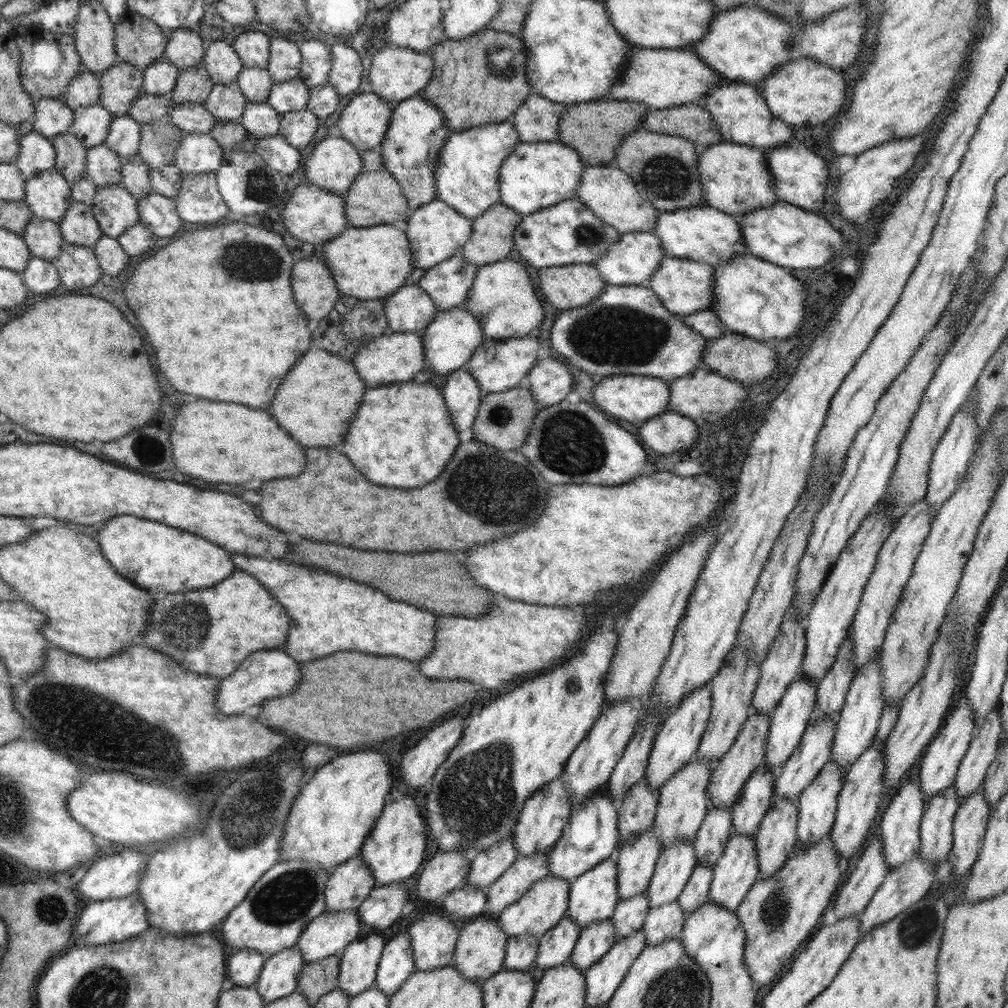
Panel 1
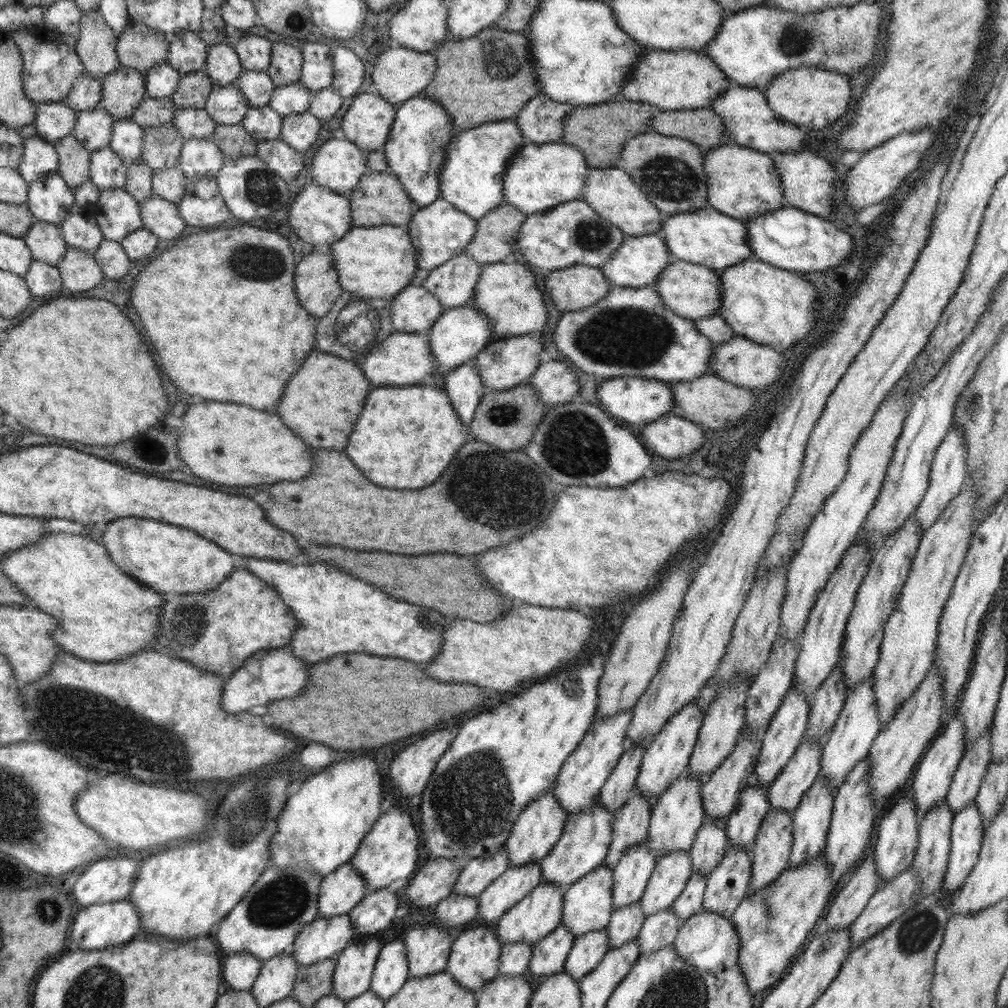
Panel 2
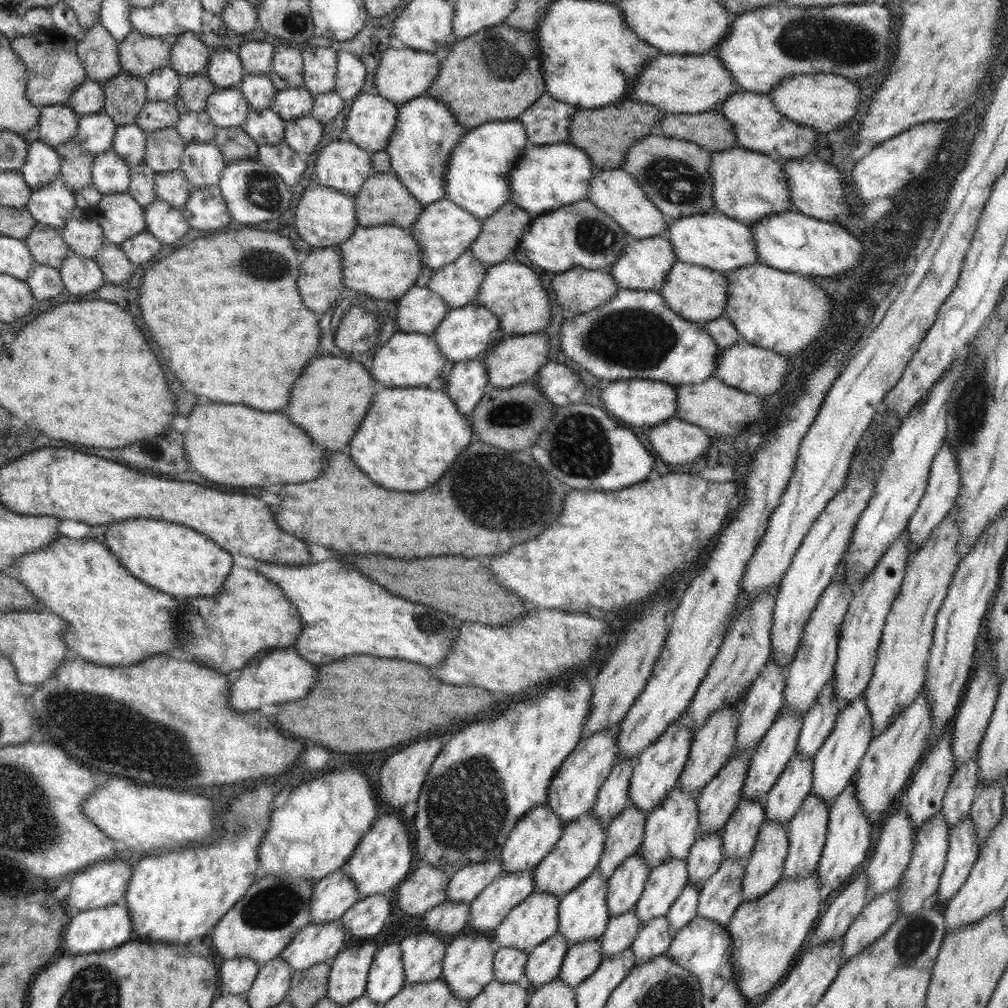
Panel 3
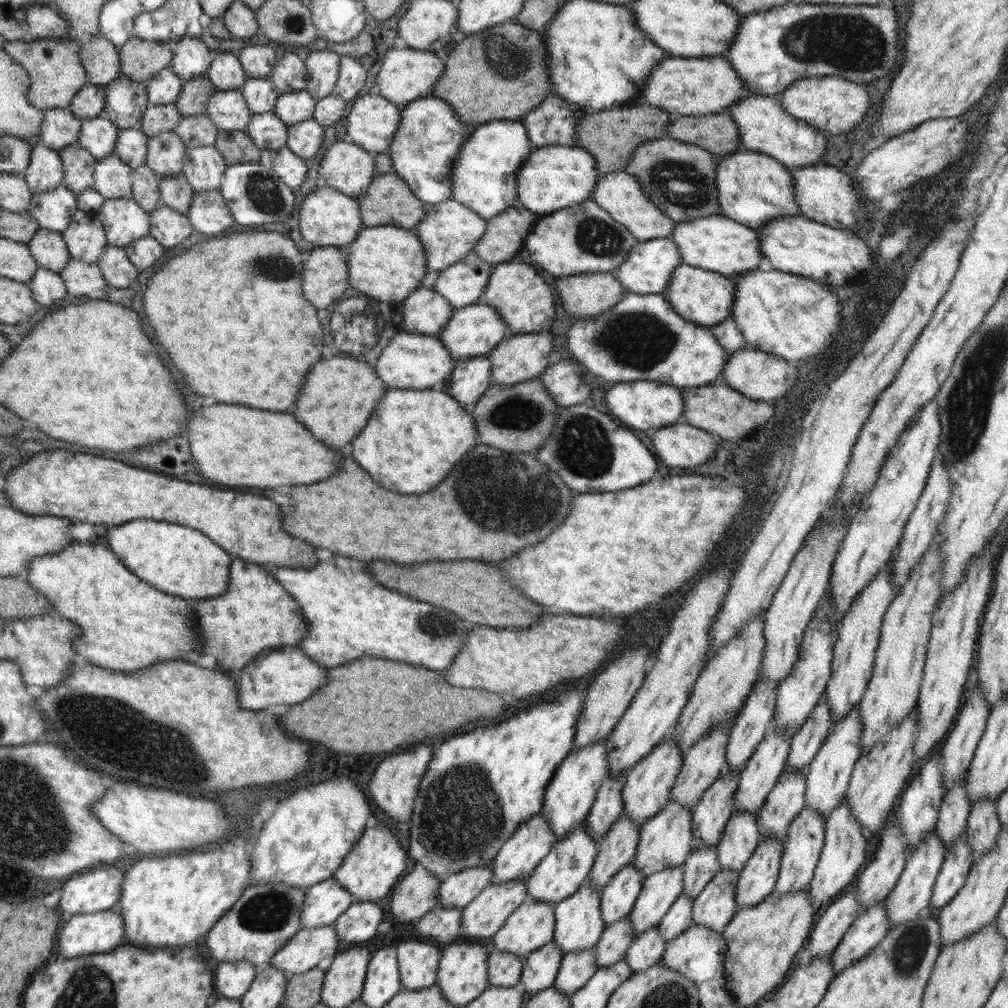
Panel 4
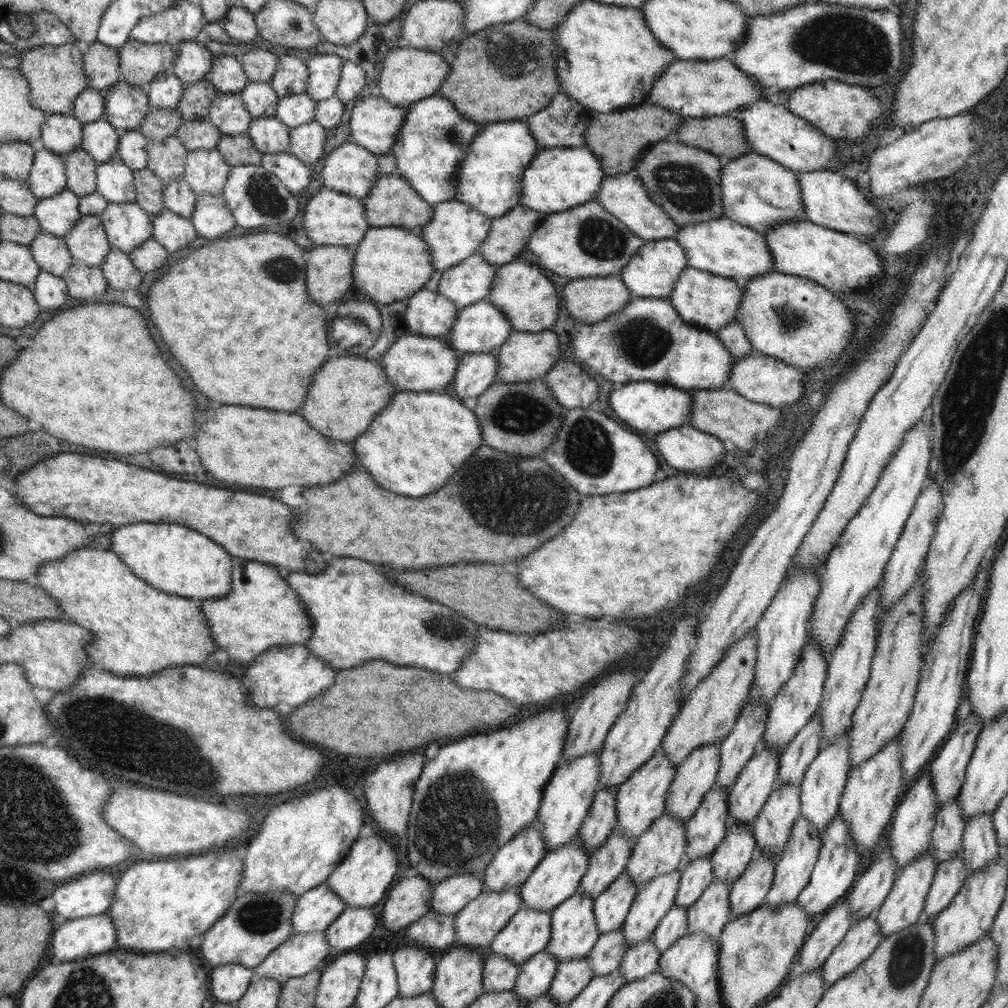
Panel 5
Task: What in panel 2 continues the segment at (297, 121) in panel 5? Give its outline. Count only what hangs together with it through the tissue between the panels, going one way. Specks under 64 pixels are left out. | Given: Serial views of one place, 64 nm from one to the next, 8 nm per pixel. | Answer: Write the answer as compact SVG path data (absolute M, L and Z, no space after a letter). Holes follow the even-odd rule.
M300 81L286 86L275 86L268 104L278 115L300 115L306 113L311 103L312 92Z

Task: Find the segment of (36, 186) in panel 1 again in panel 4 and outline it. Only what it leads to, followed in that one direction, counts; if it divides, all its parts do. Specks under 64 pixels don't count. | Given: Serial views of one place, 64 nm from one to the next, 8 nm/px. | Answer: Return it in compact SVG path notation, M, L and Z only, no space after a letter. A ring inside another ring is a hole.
M64 183L54 190L33 194L28 212L40 227L54 232L64 232L77 212L77 195Z

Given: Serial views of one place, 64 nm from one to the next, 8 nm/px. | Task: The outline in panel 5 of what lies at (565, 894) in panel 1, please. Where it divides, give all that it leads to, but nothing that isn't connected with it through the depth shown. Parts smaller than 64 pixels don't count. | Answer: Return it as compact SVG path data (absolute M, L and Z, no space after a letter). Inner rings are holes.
M522 903L505 927L491 942L494 954L504 954L517 966L524 964L533 954L545 950L551 937L552 911L530 908Z

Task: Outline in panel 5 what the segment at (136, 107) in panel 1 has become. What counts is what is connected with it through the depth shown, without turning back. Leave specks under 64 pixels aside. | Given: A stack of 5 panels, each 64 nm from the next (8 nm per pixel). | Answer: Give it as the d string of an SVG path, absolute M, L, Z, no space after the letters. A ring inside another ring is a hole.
M150 107L138 131L150 142L161 141L174 136L182 123L178 109L162 110Z

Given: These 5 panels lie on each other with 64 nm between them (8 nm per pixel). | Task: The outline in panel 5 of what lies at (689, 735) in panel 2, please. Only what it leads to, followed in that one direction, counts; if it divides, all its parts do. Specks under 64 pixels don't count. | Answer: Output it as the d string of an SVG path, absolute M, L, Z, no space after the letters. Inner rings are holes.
M660 748L653 757L645 762L638 770L635 770L626 782L619 785L616 793L616 817L617 826L627 838L636 845L638 838L650 828L656 819L662 817L666 808L666 794L674 780L676 766L669 762Z

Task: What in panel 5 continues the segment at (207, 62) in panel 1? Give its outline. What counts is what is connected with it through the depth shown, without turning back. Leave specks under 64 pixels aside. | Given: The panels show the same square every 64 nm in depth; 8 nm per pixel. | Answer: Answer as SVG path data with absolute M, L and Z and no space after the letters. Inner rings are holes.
M219 55L208 75L218 94L239 94L247 83L247 76L239 58Z

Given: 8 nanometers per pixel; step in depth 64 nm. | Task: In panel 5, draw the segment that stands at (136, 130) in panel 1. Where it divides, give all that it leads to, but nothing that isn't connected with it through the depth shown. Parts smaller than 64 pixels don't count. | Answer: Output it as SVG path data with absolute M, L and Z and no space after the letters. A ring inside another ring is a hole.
M125 131L120 133L118 154L122 162L134 170L147 167L147 149L150 141L139 131Z

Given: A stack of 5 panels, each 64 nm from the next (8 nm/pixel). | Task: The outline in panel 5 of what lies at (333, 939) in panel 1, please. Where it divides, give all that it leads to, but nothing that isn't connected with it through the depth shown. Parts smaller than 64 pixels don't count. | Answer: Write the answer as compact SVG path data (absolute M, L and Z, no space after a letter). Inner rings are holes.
M324 930L318 932L293 933L276 947L257 966L253 967L253 974L257 978L275 978L276 980L289 979L290 977L300 977L317 968L321 960L325 960L330 954L330 947Z

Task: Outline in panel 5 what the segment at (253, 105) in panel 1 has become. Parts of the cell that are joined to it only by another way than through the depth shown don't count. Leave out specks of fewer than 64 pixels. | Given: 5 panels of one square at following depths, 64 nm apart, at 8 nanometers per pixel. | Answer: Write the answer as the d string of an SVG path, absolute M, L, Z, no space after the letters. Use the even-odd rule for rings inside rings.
M265 116L253 119L247 135L260 152L276 154L289 150L289 129L275 116Z

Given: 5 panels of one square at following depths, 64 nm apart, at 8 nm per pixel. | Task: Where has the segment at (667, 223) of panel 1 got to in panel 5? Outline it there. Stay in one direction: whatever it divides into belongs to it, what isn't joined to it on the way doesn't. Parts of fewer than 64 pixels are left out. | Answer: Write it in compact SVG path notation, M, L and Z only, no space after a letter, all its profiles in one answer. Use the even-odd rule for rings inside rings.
M726 216L679 227L675 239L684 249L688 266L745 284L773 268L773 256L763 233L756 232Z

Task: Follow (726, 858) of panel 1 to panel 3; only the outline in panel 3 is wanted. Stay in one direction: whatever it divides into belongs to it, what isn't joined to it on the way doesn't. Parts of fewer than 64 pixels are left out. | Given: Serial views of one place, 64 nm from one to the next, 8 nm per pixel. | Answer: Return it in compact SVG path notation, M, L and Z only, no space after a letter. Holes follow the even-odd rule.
M722 861L720 868L699 890L697 916L720 923L722 927L729 925L738 905L743 903L744 873L745 862Z

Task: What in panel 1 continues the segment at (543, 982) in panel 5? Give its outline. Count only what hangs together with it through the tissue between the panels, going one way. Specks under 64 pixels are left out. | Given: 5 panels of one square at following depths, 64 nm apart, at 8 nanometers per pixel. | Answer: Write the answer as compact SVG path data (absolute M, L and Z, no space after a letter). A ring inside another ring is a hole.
M568 914L564 915L556 927L539 936L535 967L550 970L562 966L571 957L581 930Z

